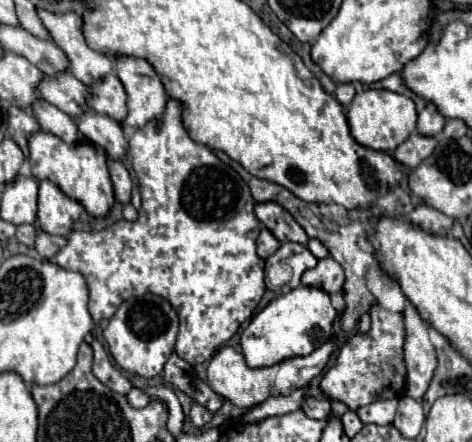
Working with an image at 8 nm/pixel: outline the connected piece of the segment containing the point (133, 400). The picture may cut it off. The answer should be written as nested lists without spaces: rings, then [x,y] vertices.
[[[133,387],[133,389],[127,393],[127,399],[129,399],[129,403],[131,403],[133,407],[137,407],[137,409],[141,409],[143,403],[149,403],[149,395],[147,395],[143,389],[139,389],[139,387]]]

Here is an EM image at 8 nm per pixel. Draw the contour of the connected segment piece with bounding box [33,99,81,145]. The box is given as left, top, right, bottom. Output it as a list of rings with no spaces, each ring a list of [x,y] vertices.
[[[37,99],[35,105],[33,105],[33,113],[35,113],[43,131],[49,131],[49,133],[57,135],[59,139],[63,139],[69,145],[81,141],[75,119],[71,119],[67,113],[59,111],[55,105],[51,105],[43,99]]]

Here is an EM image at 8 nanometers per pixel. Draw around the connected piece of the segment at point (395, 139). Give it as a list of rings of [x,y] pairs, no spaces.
[[[365,89],[355,95],[355,99],[347,107],[347,119],[351,127],[351,135],[357,143],[367,145],[371,149],[393,153],[413,131],[417,123],[415,103],[401,95],[387,89]]]

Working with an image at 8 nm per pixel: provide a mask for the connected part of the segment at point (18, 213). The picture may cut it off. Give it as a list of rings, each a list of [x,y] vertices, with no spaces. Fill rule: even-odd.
[[[15,177],[1,195],[1,219],[23,225],[37,219],[37,181],[33,177]]]

